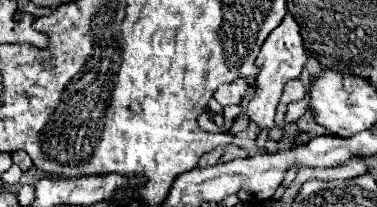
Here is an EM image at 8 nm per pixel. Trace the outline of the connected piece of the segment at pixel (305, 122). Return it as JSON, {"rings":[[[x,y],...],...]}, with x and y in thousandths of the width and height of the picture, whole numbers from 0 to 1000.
{"rings":[[[822,522],[782,594],[801,628],[804,647],[790,657],[780,681],[777,710],[812,696],[828,662],[857,652],[865,638],[862,618],[836,589],[830,541]]]}

